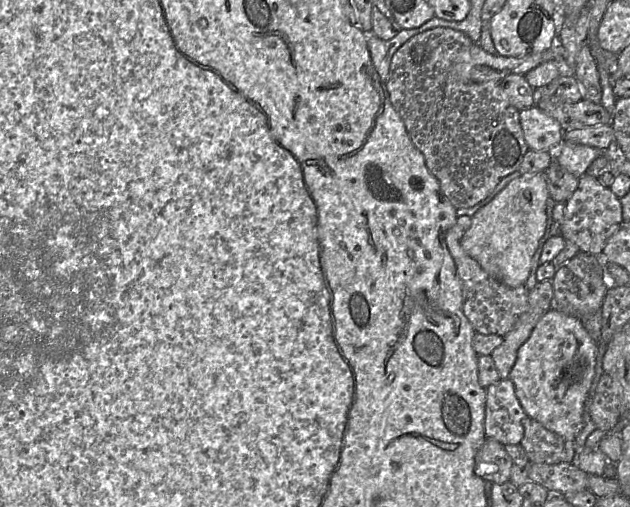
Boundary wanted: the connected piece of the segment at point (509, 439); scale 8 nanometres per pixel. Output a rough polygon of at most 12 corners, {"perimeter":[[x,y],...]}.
{"perimeter":[[510,379],[486,388],[486,438],[520,444],[526,413]]}

